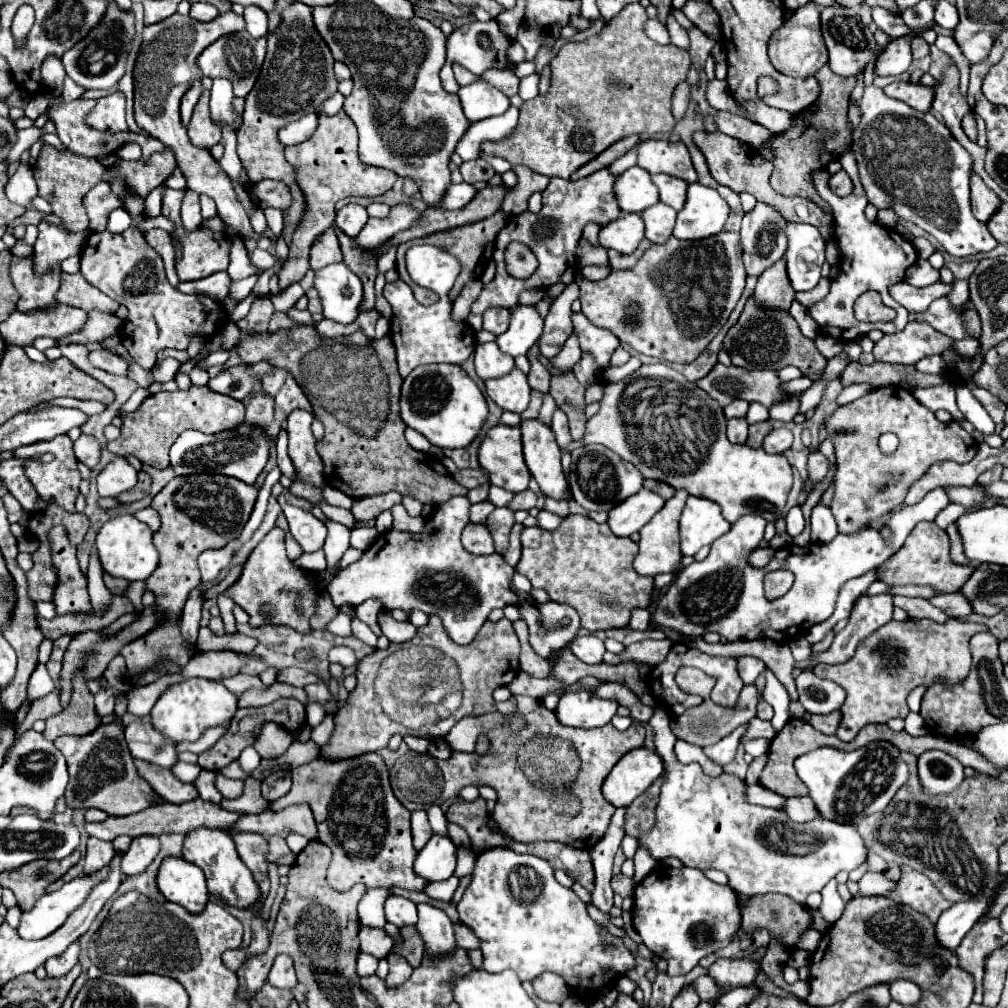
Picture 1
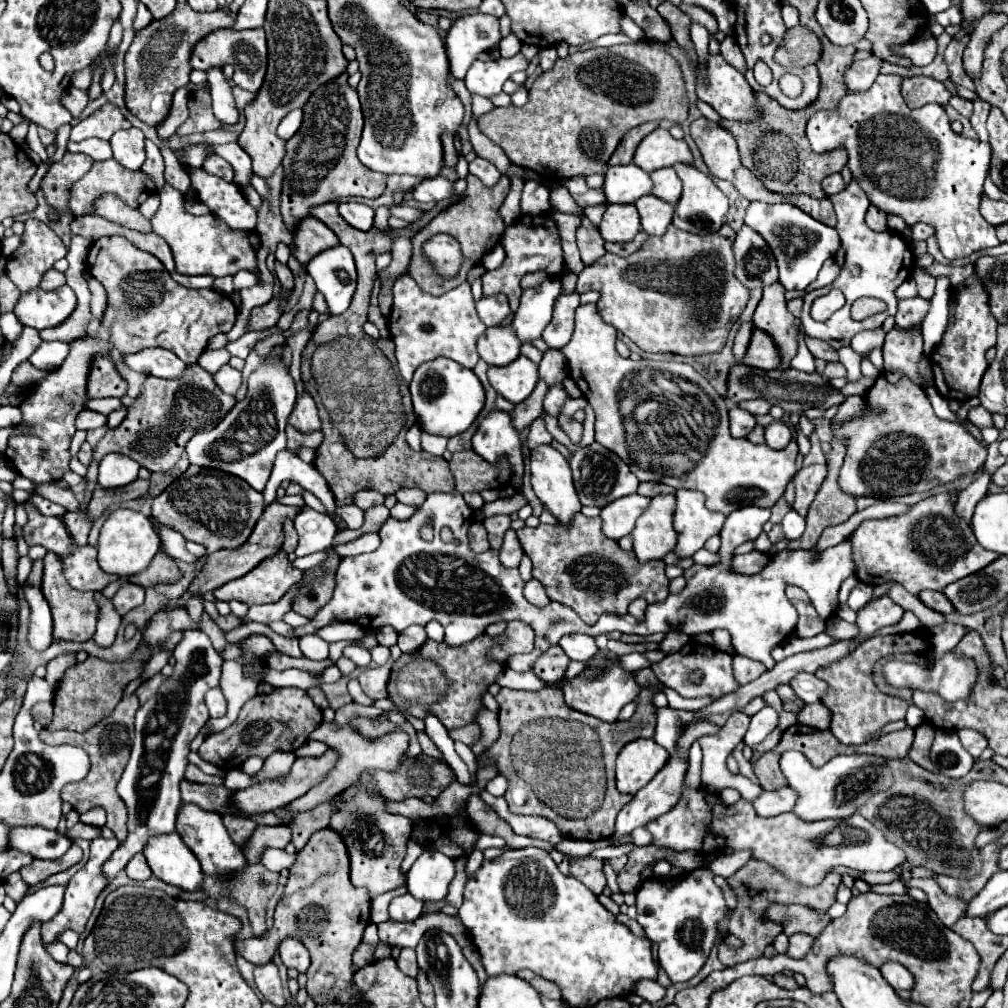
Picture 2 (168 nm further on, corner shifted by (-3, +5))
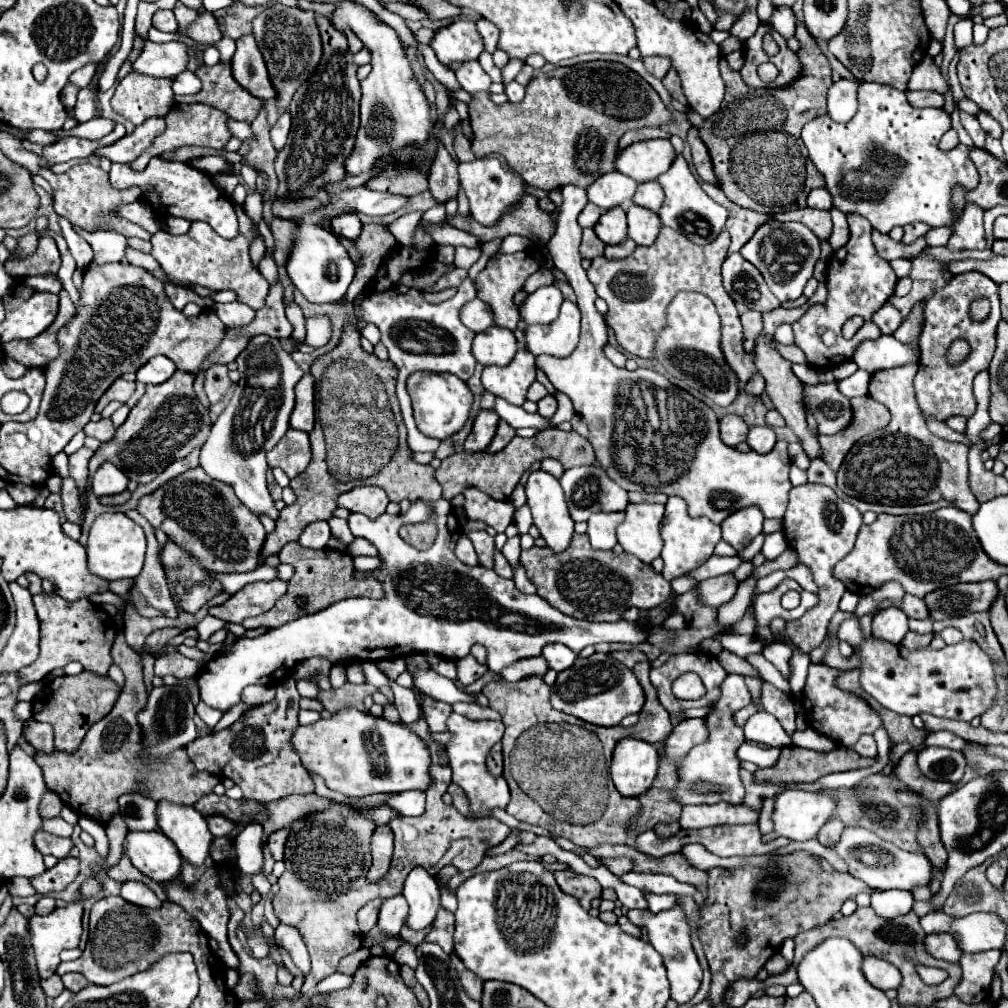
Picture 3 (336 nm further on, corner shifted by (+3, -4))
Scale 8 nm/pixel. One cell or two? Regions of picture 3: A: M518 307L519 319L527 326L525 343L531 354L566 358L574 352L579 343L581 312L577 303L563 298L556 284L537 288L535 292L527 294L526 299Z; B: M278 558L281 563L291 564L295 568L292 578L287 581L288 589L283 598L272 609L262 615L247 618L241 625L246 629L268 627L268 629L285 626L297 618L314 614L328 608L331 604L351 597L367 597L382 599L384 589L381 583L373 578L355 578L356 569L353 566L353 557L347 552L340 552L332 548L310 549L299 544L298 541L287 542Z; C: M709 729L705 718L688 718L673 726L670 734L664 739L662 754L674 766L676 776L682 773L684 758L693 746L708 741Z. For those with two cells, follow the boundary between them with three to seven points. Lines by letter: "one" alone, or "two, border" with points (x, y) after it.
A: two, border (564, 299), (559, 307), (557, 316), (549, 323), (532, 324), (527, 327)
B: one
C: one

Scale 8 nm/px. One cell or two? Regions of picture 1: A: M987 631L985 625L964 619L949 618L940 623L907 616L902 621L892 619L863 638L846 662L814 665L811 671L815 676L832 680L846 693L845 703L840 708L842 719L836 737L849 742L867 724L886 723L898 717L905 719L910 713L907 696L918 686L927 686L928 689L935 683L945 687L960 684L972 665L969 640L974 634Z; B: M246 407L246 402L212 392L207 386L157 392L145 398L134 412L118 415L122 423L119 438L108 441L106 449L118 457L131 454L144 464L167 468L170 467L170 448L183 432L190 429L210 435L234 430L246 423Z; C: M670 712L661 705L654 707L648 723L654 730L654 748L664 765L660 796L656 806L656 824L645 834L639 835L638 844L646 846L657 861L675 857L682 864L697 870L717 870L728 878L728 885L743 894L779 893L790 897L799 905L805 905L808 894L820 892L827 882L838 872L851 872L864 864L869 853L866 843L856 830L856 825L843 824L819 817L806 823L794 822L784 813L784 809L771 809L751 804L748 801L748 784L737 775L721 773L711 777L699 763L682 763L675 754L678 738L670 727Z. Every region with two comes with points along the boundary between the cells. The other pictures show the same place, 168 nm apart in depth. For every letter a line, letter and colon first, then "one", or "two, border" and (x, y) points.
A: one
B: one
C: one

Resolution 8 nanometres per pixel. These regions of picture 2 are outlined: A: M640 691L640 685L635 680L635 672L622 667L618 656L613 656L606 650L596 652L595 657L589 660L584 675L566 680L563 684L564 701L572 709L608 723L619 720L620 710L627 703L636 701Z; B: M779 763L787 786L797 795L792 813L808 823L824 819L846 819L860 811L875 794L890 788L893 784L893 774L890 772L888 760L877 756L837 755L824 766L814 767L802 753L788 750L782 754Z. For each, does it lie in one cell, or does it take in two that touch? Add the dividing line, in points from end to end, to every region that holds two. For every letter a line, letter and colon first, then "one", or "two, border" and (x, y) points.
A: one
B: one

